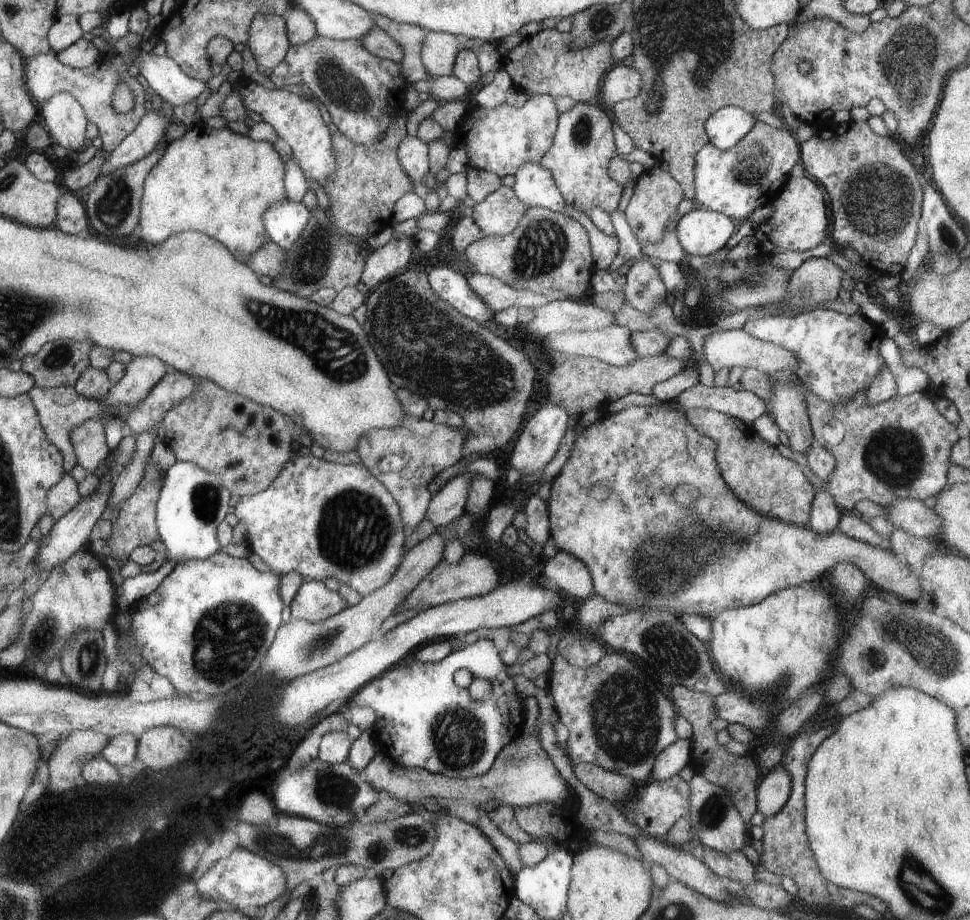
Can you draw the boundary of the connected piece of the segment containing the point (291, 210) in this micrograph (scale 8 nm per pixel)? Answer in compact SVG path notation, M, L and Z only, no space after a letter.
M275 200L263 212L263 226L267 228L269 242L277 244L281 250L289 250L291 244L303 234L311 212L301 202Z

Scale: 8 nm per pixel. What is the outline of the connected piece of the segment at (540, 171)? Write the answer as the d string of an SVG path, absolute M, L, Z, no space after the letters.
M525 162L525 164L521 164L521 166L515 170L513 178L515 178L515 184L513 184L511 190L513 190L515 198L517 198L521 204L525 204L527 208L543 208L543 210L551 210L551 212L555 212L555 214L565 214L567 218L573 218L575 222L579 222L579 226L581 226L581 228L587 232L587 236L589 236L593 268L595 268L595 270L607 270L607 266L613 262L613 258L615 258L617 252L619 252L619 242L617 242L617 238L615 238L615 236L605 236L605 234L601 234L601 232L591 224L591 220L587 218L587 214L581 214L581 212L575 210L573 206L567 206L565 200L561 198L559 190L557 190L557 186L555 186L555 182L553 182L549 170L541 168L539 164Z

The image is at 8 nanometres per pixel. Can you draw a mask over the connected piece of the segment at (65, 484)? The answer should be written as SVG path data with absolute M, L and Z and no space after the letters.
M63 474L63 478L55 486L51 486L51 490L47 490L47 514L53 520L59 520L75 504L79 504L81 498L83 496L79 494L79 486L75 484L75 480L69 474Z

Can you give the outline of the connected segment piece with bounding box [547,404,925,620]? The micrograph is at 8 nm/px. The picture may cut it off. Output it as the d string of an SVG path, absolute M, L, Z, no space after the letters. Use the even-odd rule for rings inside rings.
M657 404L653 408L639 408L639 406L631 406L631 408L625 408L621 412L615 412L615 414L605 414L601 416L597 422L593 422L591 426L583 428L583 432L575 438L573 442L573 448L571 448L571 454L567 458L567 462L563 464L563 468L559 470L559 474L551 480L549 484L549 492L547 492L547 520L549 520L549 538L555 542L557 550L559 552L565 552L573 558L577 558L579 562L585 564L585 568L589 570L591 574L591 584L593 584L593 596L601 596L603 600L611 602L611 604L617 604L617 606L623 606L625 610L637 610L637 608L657 608L657 610L663 610L663 612L671 612L671 614L693 614L693 616L703 616L707 620L713 620L713 616L717 616L721 610L733 610L733 608L745 608L745 606L755 606L759 604L761 600L765 600L765 596L773 594L773 592L779 592L787 586L813 586L813 582L817 578L821 578L825 572L829 572L835 564L851 564L855 566L857 570L861 570L861 574L867 578L867 582L873 582L877 588L881 588L883 592L893 592L897 594L897 598L901 598L903 602L913 602L917 604L919 598L923 598L921 594L923 588L919 586L919 578L915 578L907 566L895 558L889 550L881 550L881 548L873 548L865 542L857 542L853 538L847 538L843 534L839 534L837 530L831 530L829 534L815 534L809 530L809 526L793 526L793 524L785 524L781 520L775 520L775 518L765 518L761 514L757 514L755 510L743 506L743 502L739 502L733 492L725 486L719 470L717 470L717 464L715 464L715 442L703 434L699 434L685 418L685 412L681 408L677 408L675 404ZM593 484L603 484L609 494L607 498L603 498L603 504L601 504L601 510L599 510L599 518L591 514L589 520L581 520L581 512L583 512L583 506L589 498L587 490L593 486ZM681 484L689 484L697 490L697 504L693 508L681 508L673 502L673 490Z

